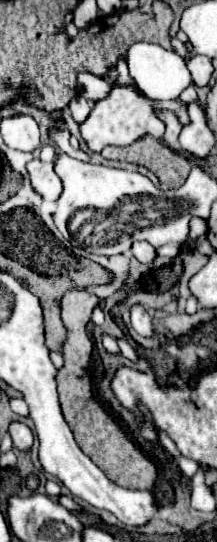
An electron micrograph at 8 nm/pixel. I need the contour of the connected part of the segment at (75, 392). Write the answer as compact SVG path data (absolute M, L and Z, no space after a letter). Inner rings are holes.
M80 288L68 290L60 300L62 322L66 326L66 340L62 344L64 366L56 372L60 408L62 408L64 420L68 422L70 430L74 432L74 438L76 438L76 444L80 446L80 450L112 482L116 482L118 486L130 488L130 490L150 490L156 480L156 466L124 436L124 432L114 422L114 418L92 396L92 382L90 382L90 374L88 374L88 364L90 364L90 356L92 356L92 340L86 332L86 324L90 322L90 314L96 304L98 304L98 298L88 294L86 290L80 290Z

